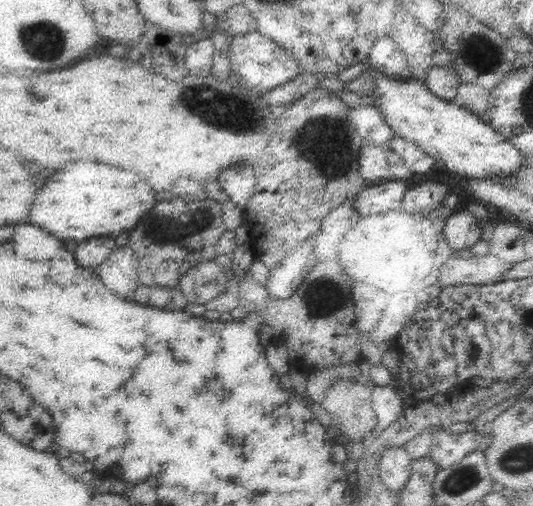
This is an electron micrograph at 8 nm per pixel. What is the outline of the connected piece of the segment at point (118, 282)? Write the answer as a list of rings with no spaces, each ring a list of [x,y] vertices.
[[[126,241],[122,245],[124,247],[116,247],[102,265],[93,269],[102,277],[103,284],[110,291],[118,297],[128,298],[142,283],[139,281],[139,267],[134,251]]]

